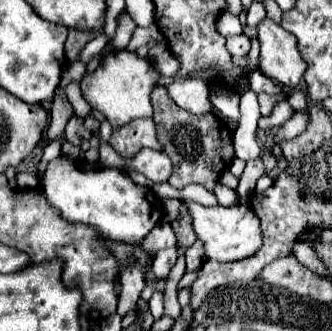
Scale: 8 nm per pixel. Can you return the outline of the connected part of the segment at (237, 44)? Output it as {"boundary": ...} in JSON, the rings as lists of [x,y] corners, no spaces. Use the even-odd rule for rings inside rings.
{"boundary":[[[241,33],[241,35],[231,35],[231,37],[227,37],[227,51],[229,51],[233,57],[243,59],[243,57],[247,57],[249,49],[251,49],[251,41],[249,41],[243,33]]]}

